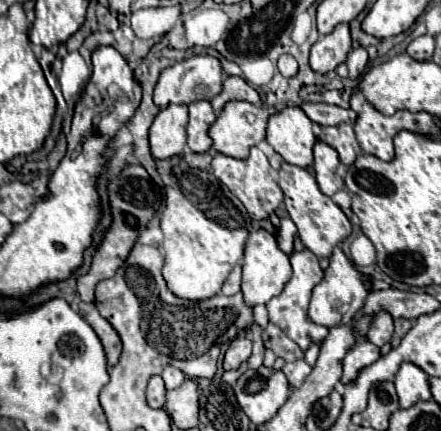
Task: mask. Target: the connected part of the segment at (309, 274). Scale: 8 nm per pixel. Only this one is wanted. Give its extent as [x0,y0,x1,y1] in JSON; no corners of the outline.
[266,250,328,350]

